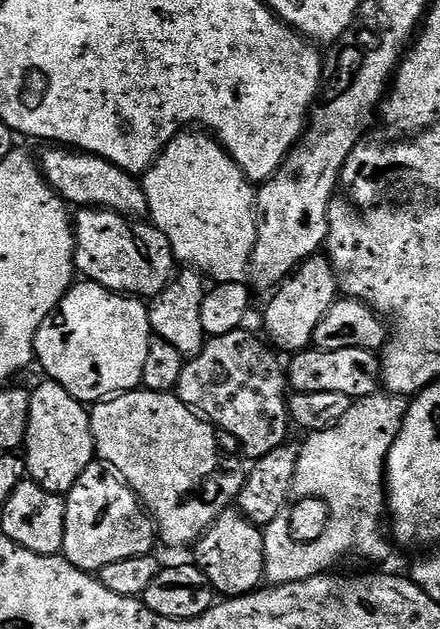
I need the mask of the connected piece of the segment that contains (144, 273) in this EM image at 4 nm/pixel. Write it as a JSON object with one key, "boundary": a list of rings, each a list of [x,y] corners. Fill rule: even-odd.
{"boundary":[[[84,207],[77,213],[80,214],[74,217],[74,269],[81,278],[106,287],[111,293],[135,295],[141,299],[154,298],[168,286],[178,262],[160,228],[108,209]]]}

